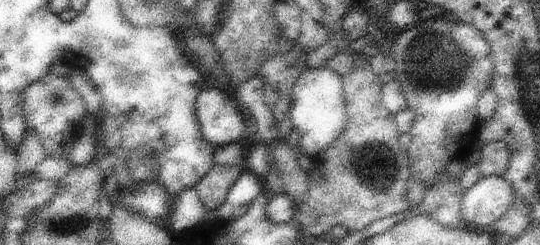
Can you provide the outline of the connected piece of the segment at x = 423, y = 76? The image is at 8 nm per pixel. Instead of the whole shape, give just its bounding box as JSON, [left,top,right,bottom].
[389,16,494,229]

